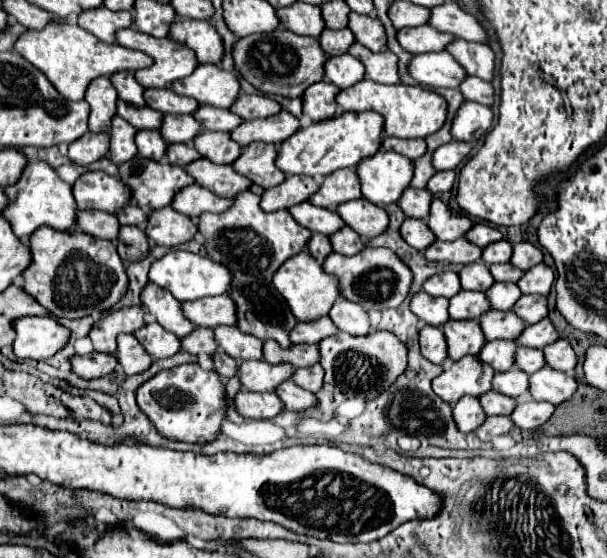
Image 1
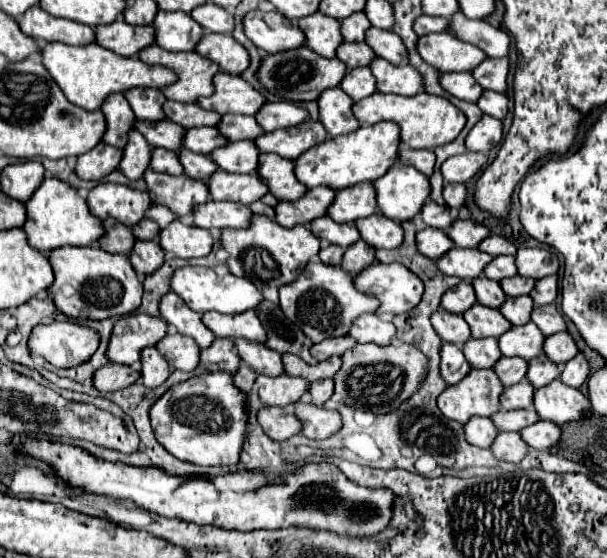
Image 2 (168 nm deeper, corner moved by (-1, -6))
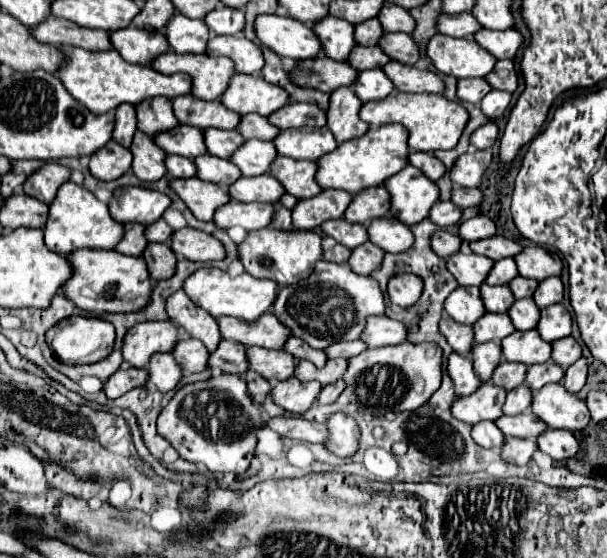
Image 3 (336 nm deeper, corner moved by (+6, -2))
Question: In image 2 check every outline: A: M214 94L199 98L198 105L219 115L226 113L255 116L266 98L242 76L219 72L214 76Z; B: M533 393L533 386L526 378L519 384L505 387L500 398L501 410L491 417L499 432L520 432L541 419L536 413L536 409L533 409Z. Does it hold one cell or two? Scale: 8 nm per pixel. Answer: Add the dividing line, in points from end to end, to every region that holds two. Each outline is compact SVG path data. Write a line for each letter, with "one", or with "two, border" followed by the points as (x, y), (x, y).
A: one
B: two, border (532, 409), (516, 409), (501, 410)

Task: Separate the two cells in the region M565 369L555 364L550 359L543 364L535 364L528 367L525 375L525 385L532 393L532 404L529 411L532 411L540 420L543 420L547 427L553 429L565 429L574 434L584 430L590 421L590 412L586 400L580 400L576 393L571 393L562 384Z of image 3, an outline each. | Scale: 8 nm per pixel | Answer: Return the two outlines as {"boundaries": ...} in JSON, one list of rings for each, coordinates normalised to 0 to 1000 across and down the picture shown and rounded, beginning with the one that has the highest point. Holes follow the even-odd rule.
{"boundaries":[[[[906,643],[895,652],[871,656],[863,686],[871,694],[875,704],[885,704],[900,688],[926,686],[929,670],[931,661]]],[[[904,686],[876,704],[876,737],[901,765],[931,769],[946,778],[962,771],[972,754],[965,717],[931,697],[926,686]]]]}

